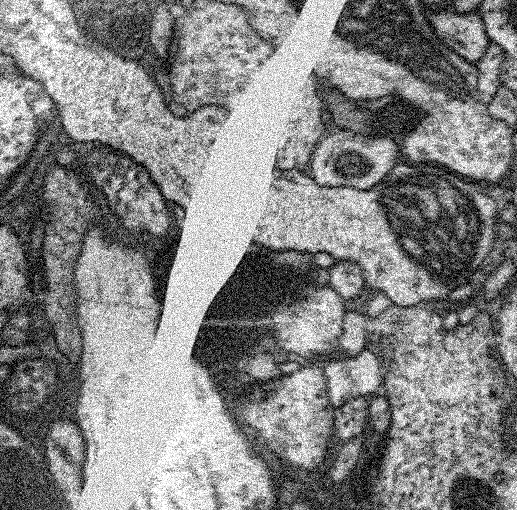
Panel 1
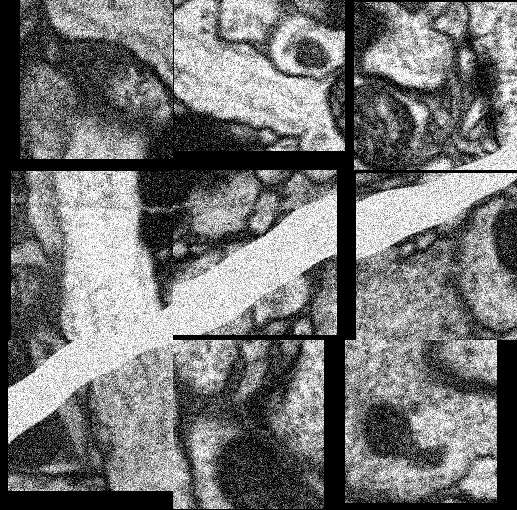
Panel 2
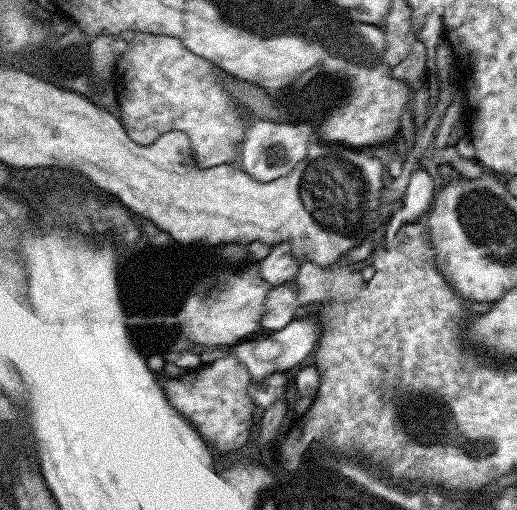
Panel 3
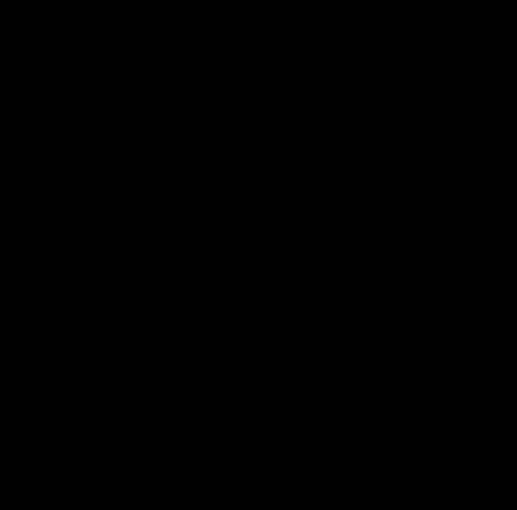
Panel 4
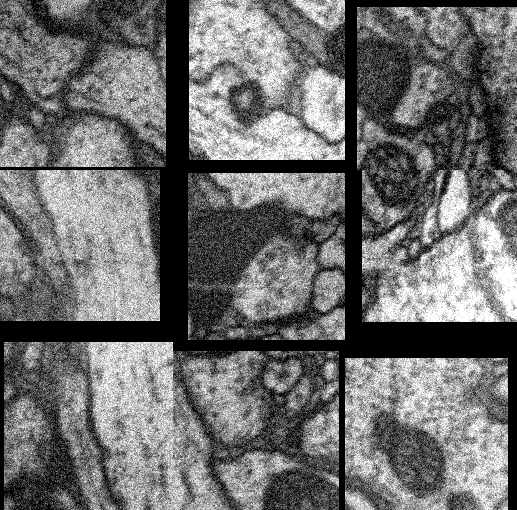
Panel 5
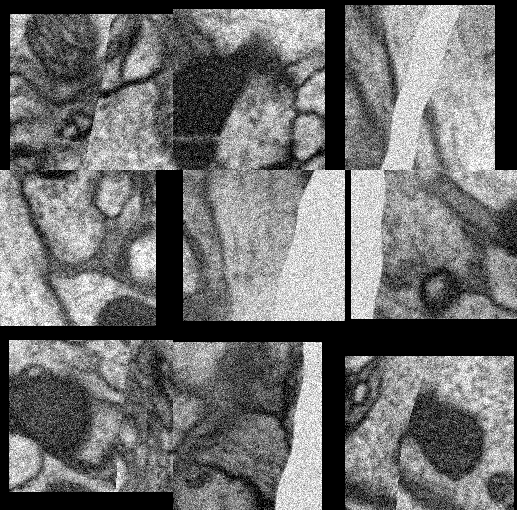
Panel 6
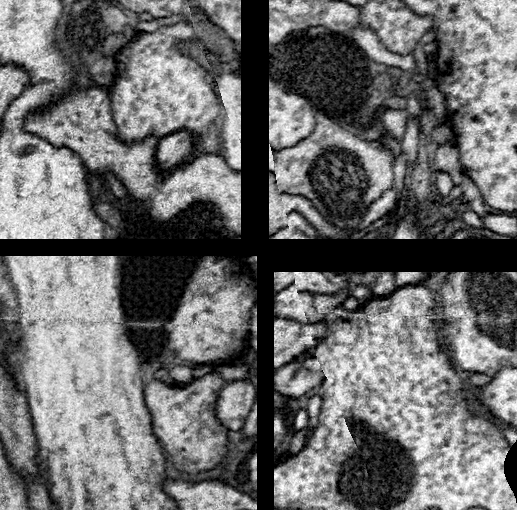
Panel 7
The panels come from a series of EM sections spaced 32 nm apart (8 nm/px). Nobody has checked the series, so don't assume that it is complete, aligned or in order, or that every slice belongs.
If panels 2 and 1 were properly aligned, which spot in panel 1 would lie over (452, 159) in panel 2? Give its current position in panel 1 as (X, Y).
(516, 258)

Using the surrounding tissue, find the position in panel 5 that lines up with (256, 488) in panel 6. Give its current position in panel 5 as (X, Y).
(132, 127)

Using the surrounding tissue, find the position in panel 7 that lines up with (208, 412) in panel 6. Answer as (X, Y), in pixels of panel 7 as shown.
(35, 83)

